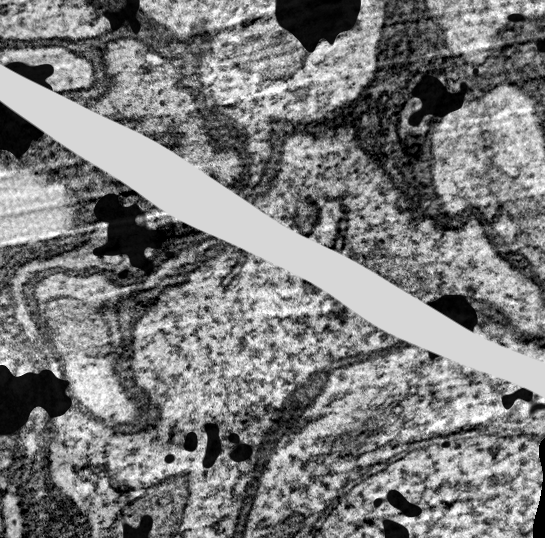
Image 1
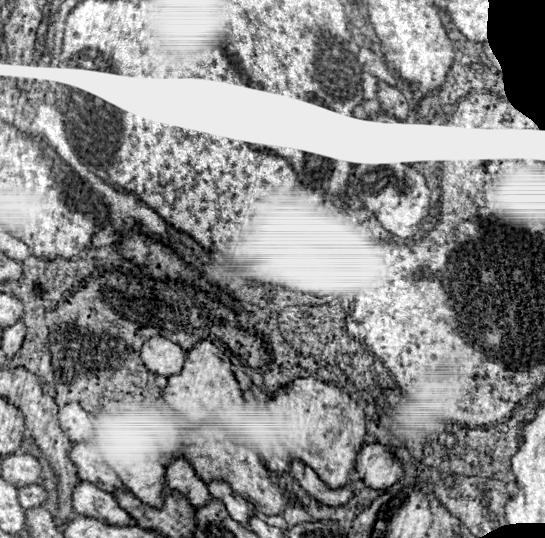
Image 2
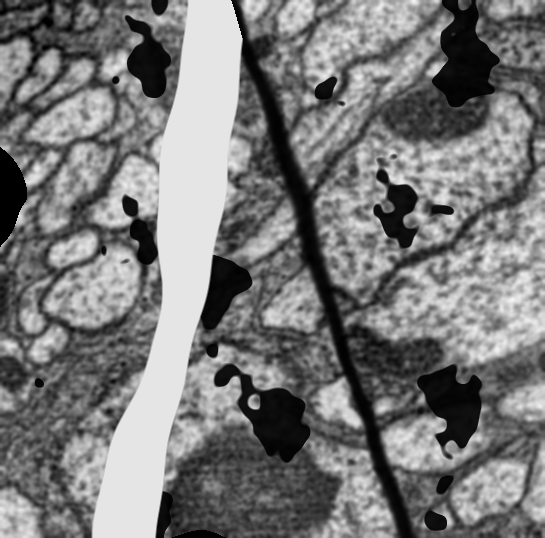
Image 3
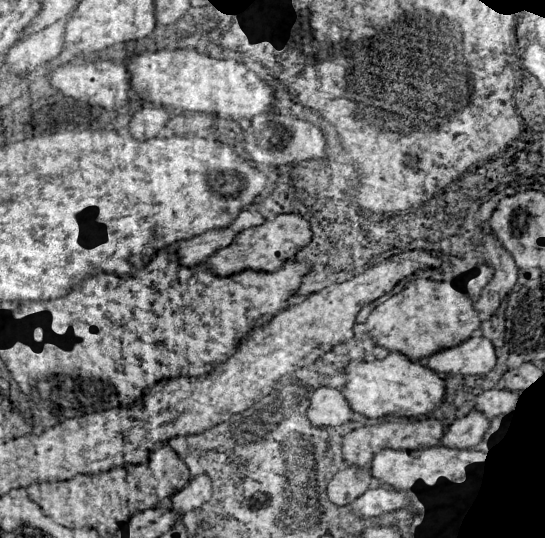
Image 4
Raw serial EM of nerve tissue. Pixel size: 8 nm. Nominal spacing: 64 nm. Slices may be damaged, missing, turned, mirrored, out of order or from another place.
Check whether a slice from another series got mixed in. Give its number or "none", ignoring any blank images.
1

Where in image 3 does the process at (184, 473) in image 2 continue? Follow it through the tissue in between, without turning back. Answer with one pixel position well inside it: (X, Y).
(49, 161)

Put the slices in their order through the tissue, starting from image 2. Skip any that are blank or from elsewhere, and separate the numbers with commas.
2, 3, 4

